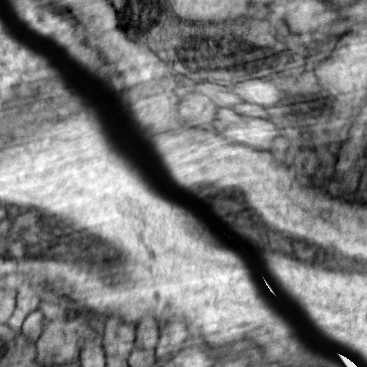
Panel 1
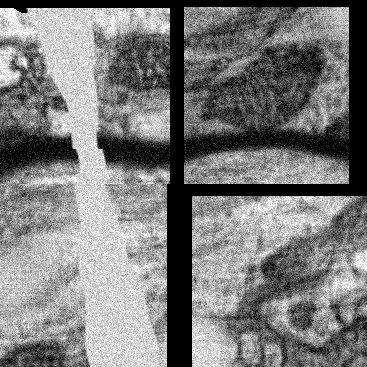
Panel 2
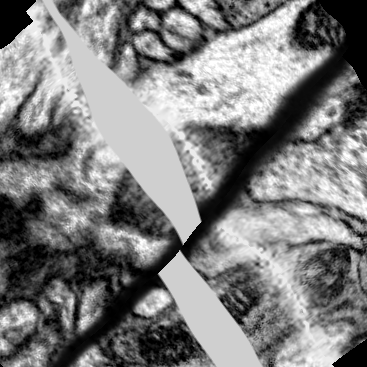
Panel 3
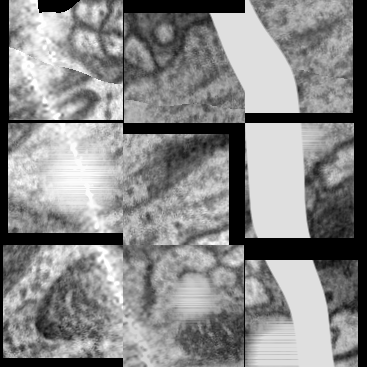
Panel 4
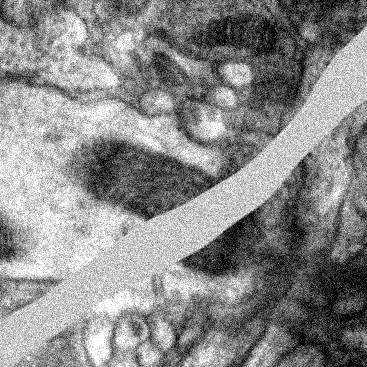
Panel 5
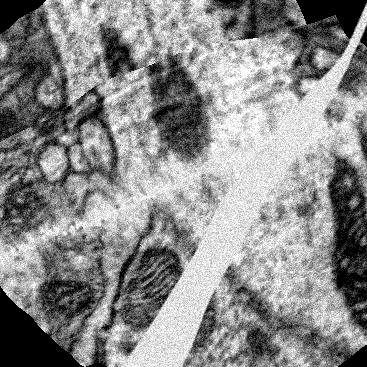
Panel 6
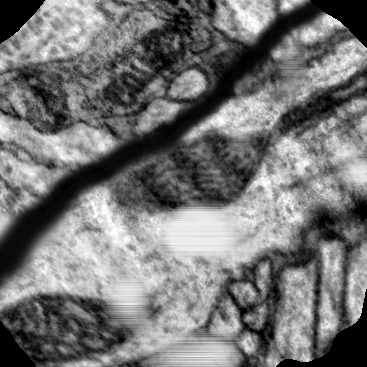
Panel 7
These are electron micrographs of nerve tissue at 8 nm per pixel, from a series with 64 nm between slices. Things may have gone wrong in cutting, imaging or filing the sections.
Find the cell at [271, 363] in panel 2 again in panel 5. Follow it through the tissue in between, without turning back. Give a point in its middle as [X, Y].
[131, 329]

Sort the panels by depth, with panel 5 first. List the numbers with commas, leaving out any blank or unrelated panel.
5, 3, 7, 1, 6, 4, 2

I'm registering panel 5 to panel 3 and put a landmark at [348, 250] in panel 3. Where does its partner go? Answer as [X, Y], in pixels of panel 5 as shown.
[107, 4]

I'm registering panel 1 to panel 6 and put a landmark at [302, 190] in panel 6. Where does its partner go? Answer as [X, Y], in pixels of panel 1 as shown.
[144, 221]

